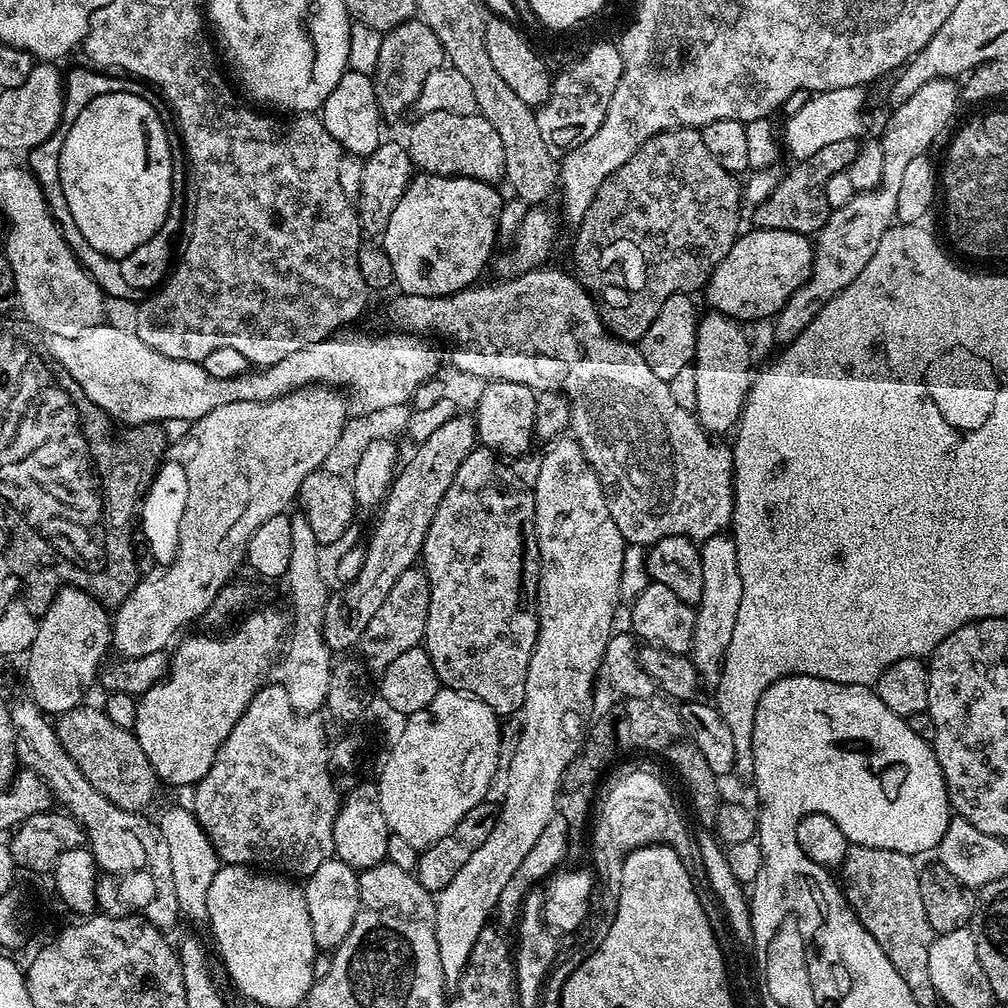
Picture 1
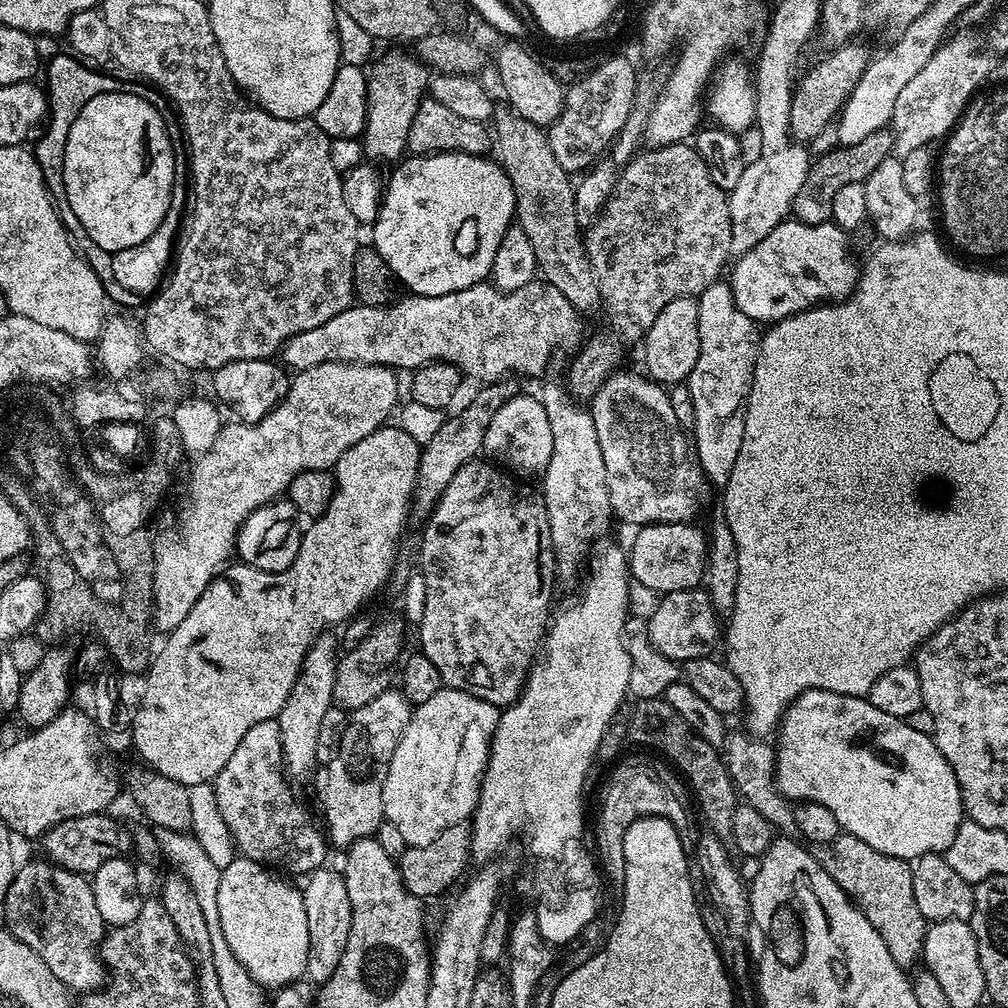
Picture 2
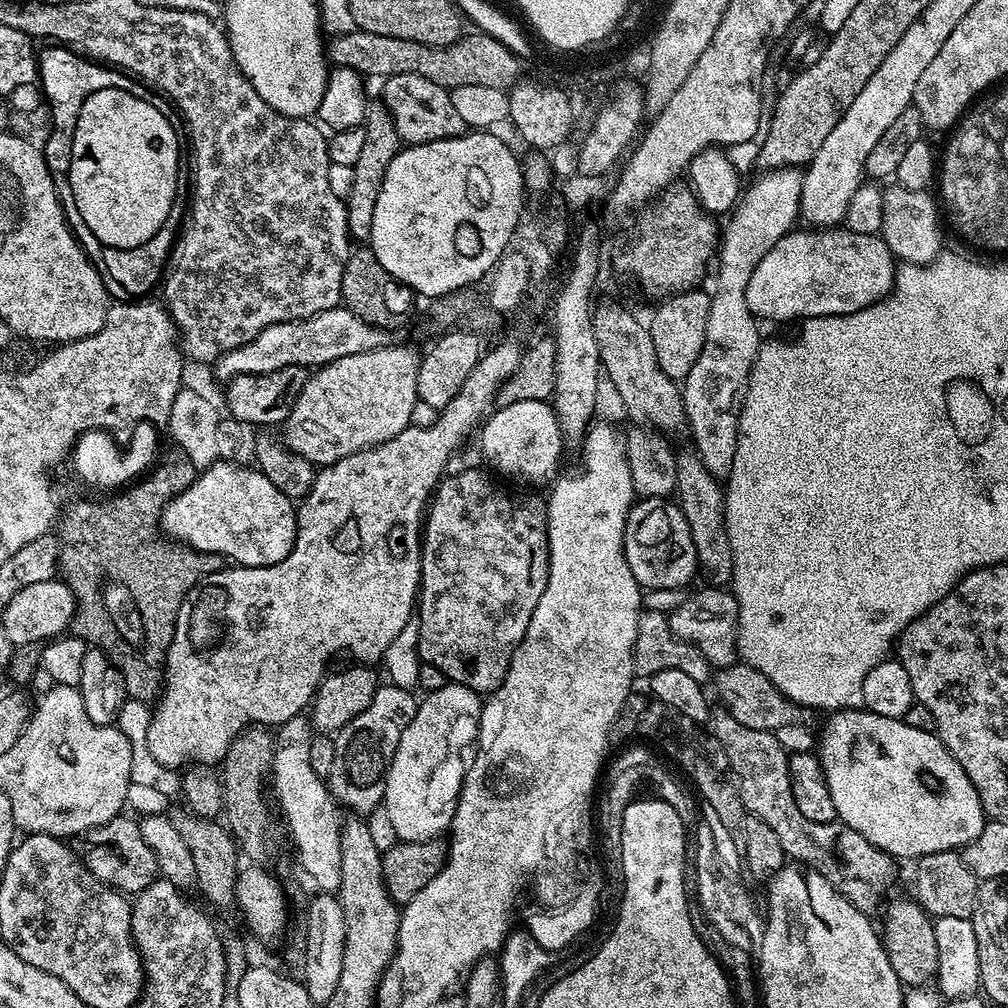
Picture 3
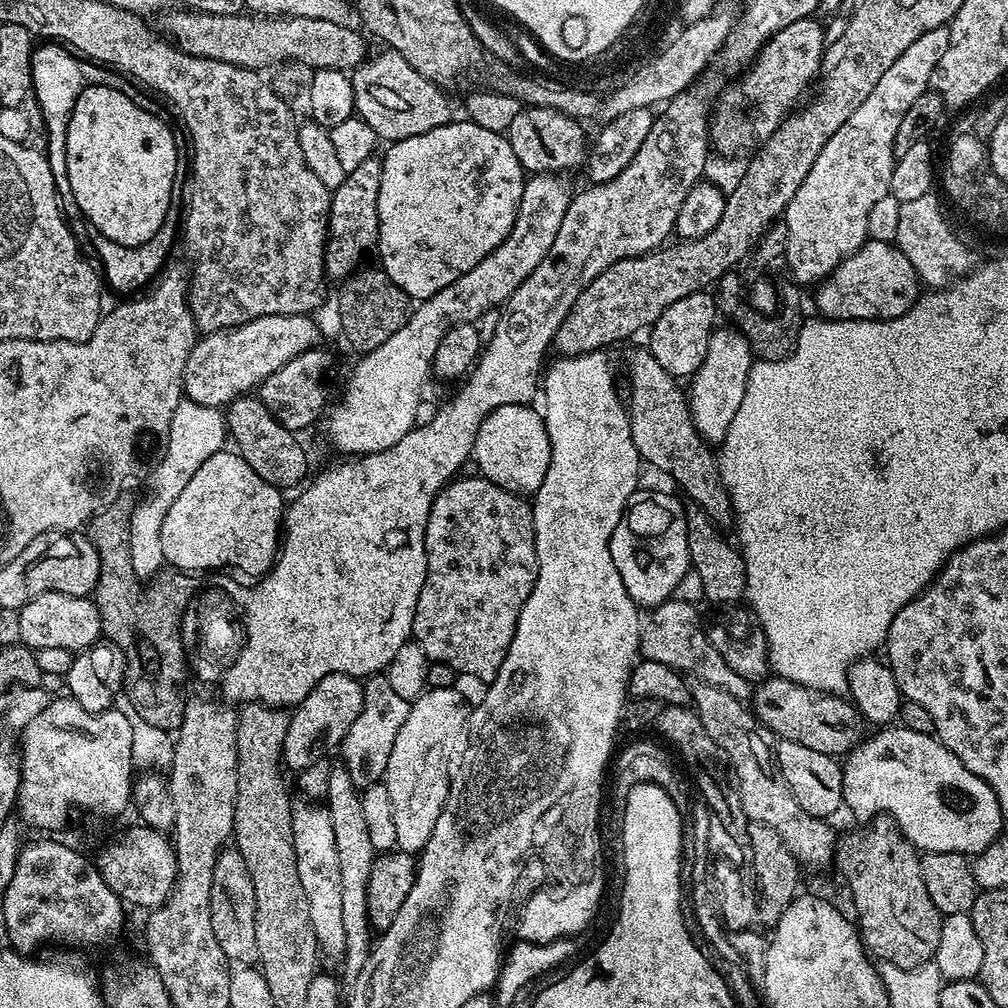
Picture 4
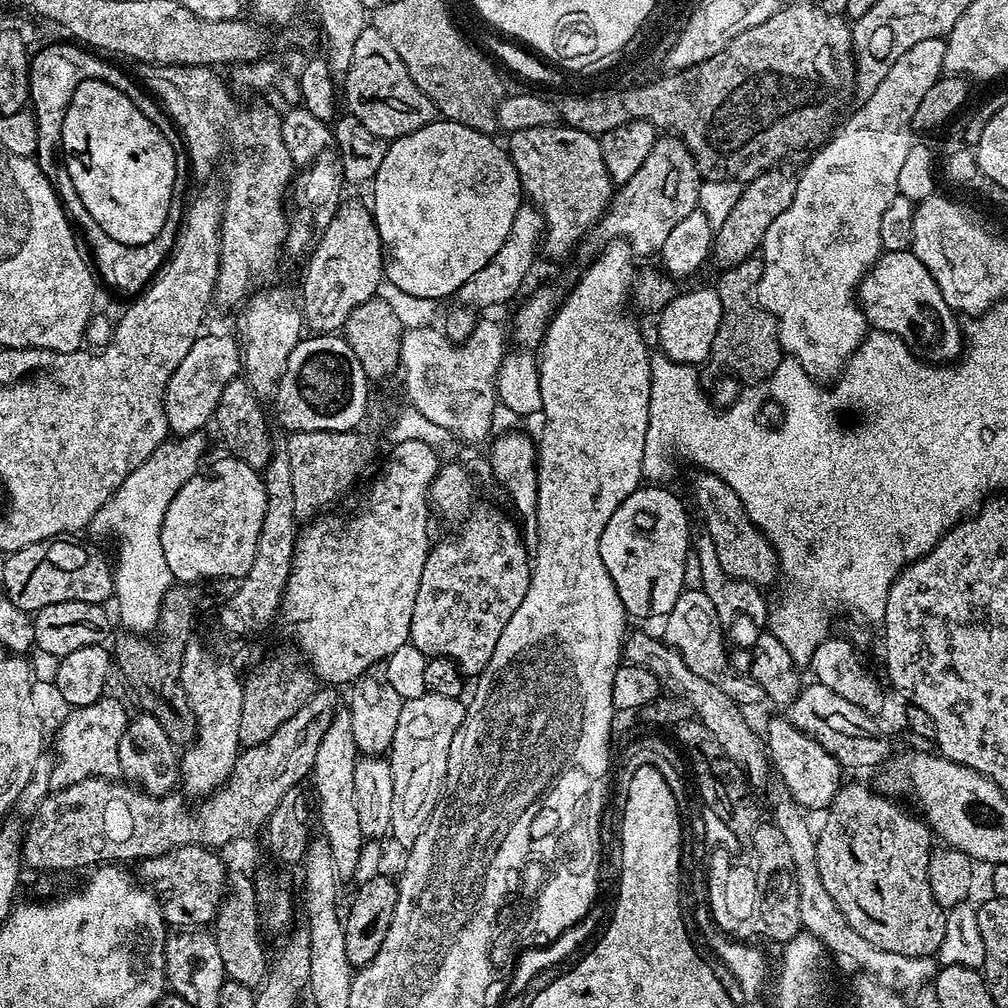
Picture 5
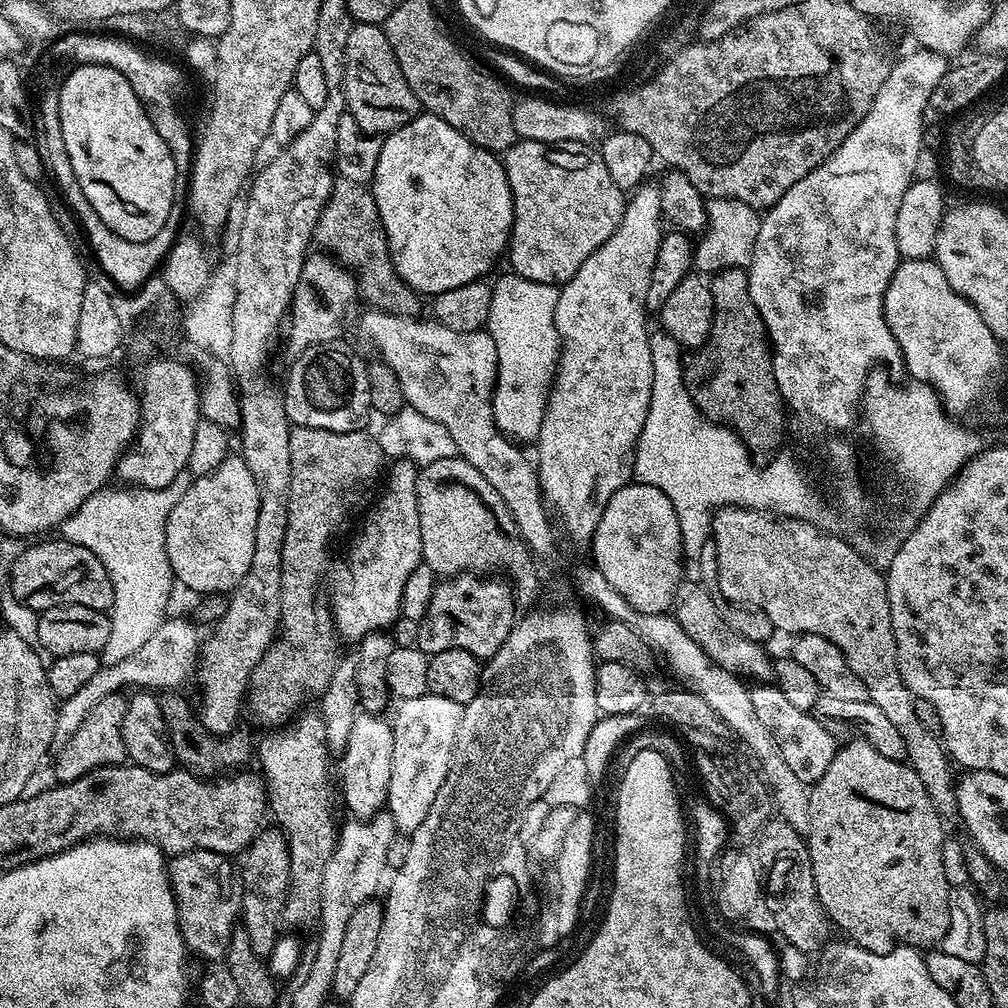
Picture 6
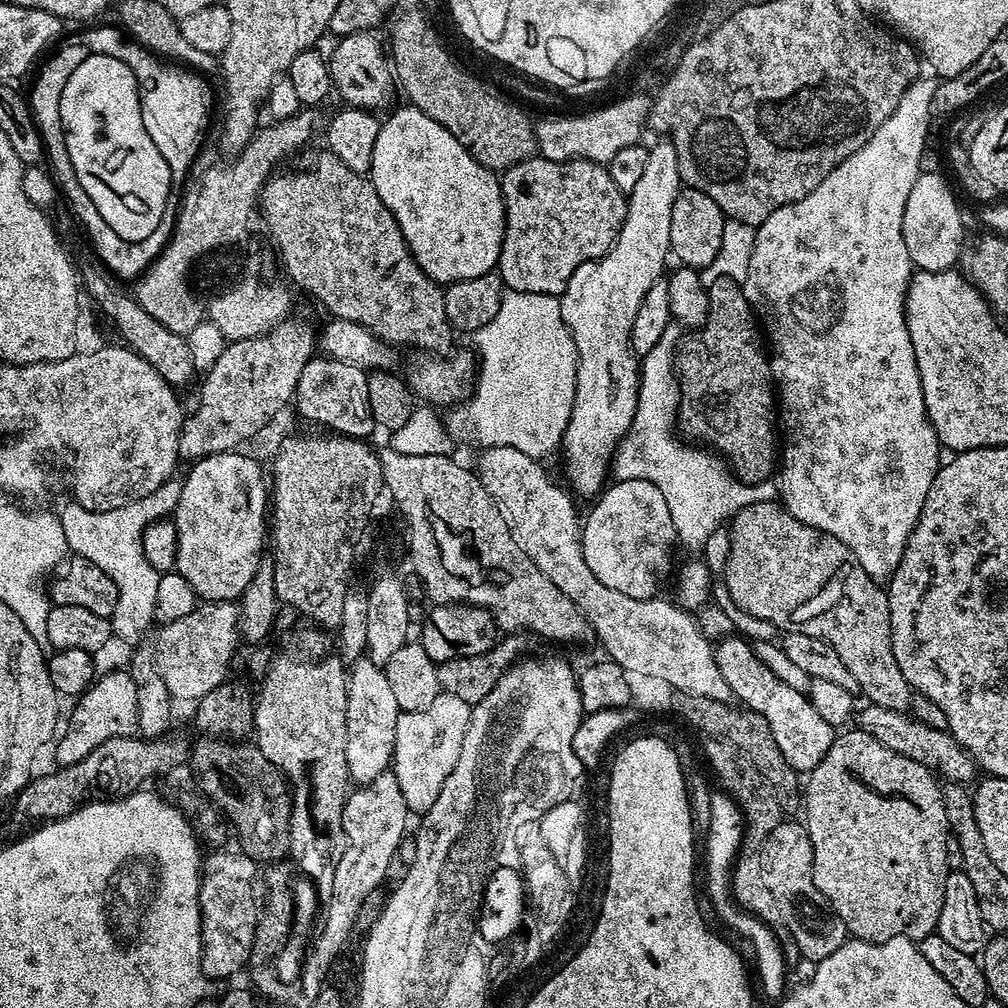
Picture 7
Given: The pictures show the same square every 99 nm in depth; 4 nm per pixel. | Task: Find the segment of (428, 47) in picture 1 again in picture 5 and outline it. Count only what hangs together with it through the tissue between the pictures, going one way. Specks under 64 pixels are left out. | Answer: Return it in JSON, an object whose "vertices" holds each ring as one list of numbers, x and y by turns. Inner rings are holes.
{"vertices":[[341,199,335,205,332,217,324,228,324,233,317,235,314,247,311,249,312,257,308,260,308,269,304,272,304,304,302,300,302,316,309,329,319,330,324,334,332,334,343,329,350,312,356,306,361,306,368,299,380,292,380,283,385,283,384,274,384,248,380,244,380,235,376,219,372,216,371,207,360,200]]}

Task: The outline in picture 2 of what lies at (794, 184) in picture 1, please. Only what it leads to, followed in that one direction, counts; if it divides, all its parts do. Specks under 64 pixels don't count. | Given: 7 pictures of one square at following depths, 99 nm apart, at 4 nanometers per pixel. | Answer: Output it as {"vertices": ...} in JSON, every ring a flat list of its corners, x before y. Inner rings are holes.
{"vertices":[[886,127,874,130,874,134,862,138,862,142,836,146,832,151,817,155,811,161,808,177,793,200,791,215,803,224,829,223,834,210,834,194,838,194,842,186,850,186,850,182,863,184,866,178,870,178,870,174,874,174,879,163,893,155,893,152,892,130,891,127]]}

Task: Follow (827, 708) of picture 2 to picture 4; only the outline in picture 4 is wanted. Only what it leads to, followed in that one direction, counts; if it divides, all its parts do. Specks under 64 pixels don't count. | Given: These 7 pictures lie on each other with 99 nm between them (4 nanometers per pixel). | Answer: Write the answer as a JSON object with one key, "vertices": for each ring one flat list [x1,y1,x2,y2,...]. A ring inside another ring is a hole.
{"vertices":[[884,726,872,737,861,739,843,761,844,803,860,822,868,822,883,814,896,823,900,833,921,853,961,852,975,857,986,850,1005,831,1006,817,998,806,998,798,978,774,970,774,962,762,935,735,917,734,902,726]]}

